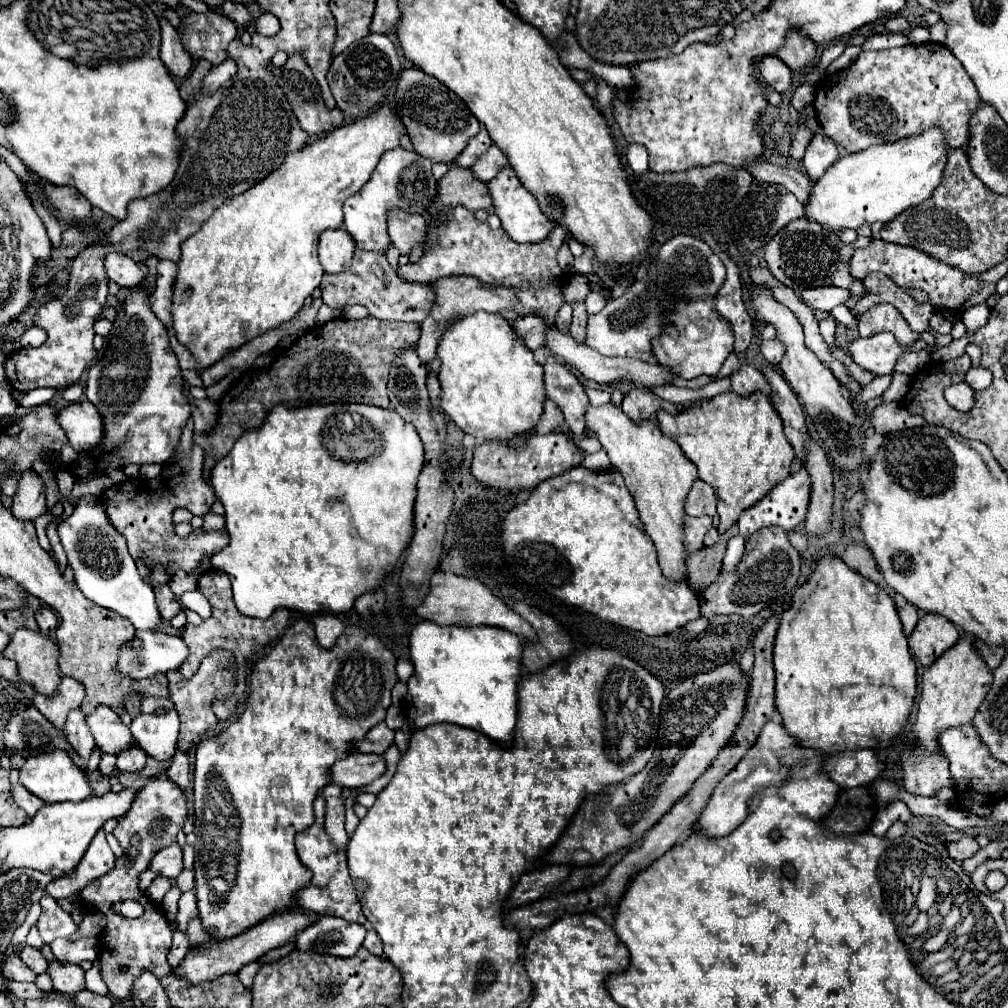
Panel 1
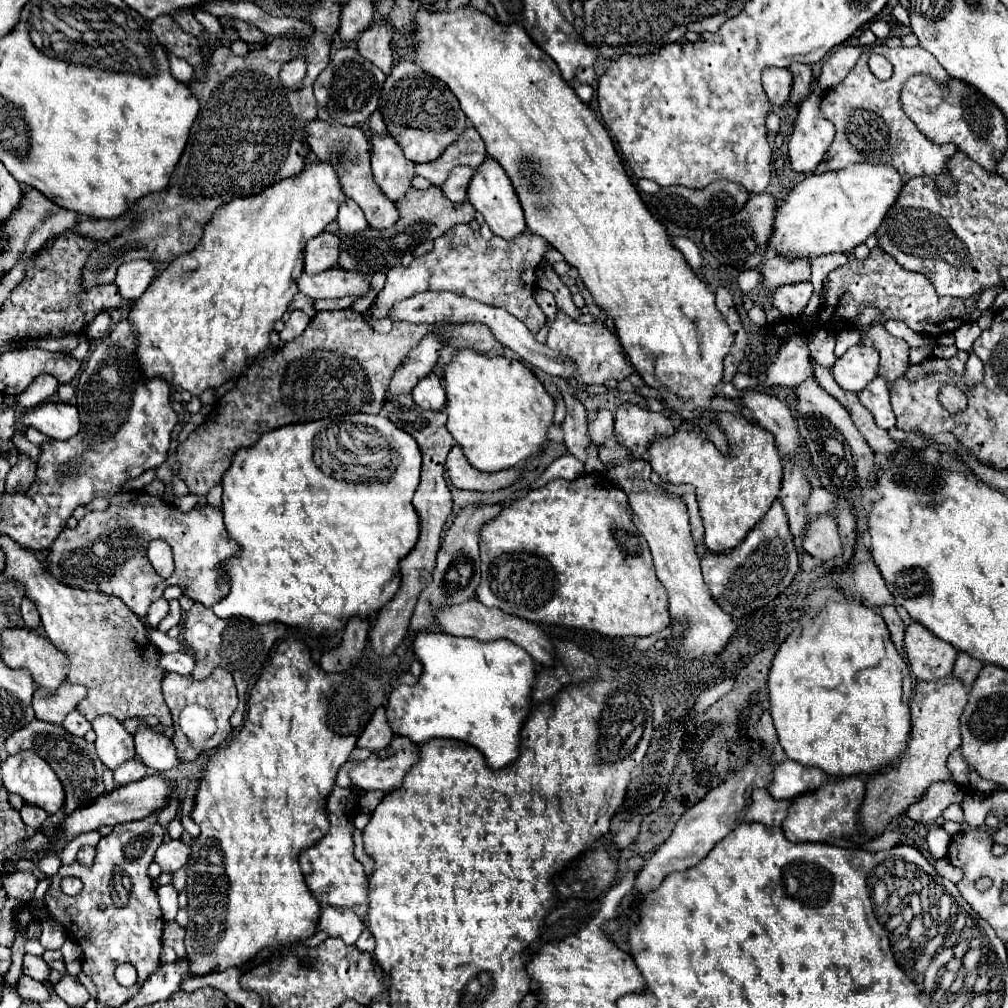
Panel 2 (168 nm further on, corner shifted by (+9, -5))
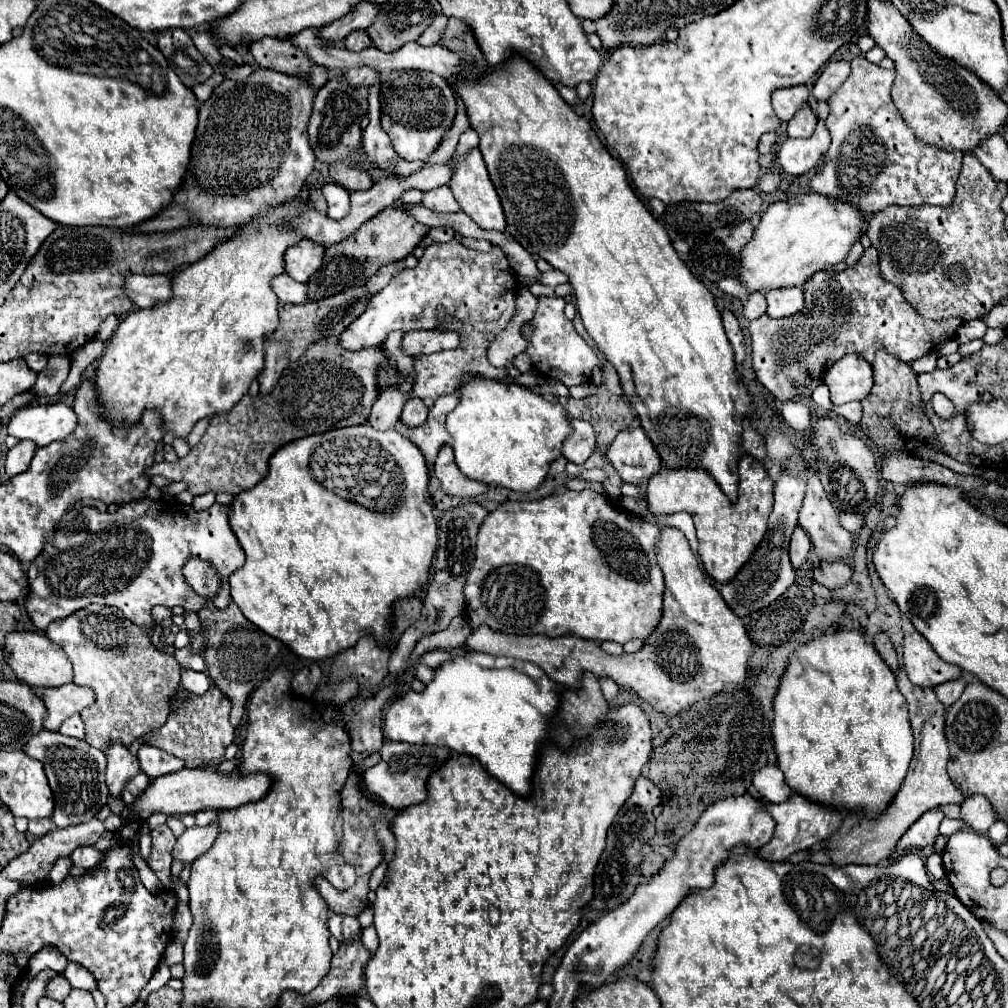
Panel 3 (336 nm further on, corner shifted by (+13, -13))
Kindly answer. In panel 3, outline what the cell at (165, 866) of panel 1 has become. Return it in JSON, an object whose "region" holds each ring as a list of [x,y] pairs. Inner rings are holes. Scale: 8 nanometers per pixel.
{"region":[[[213,823],[207,827],[189,827],[183,835],[177,837],[173,857],[183,863],[193,863],[201,853],[207,853],[213,847],[217,835],[219,829]]]}

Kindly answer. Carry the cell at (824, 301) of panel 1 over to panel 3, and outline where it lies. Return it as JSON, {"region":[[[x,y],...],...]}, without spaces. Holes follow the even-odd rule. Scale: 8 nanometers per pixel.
{"region":[[[801,287],[773,289],[773,291],[767,291],[765,297],[767,297],[767,315],[771,315],[775,319],[799,313],[805,303]]]}

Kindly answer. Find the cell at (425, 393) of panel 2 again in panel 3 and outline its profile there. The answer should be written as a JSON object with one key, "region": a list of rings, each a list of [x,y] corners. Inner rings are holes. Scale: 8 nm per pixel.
{"region":[[[409,399],[403,407],[403,413],[401,413],[401,423],[409,425],[409,427],[419,427],[423,421],[427,419],[427,409],[421,401],[417,399]]]}

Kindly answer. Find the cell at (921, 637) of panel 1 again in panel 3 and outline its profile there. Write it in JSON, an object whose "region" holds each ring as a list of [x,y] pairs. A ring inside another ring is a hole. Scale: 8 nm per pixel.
{"region":[[[917,631],[907,635],[903,641],[903,661],[909,681],[919,687],[937,687],[963,675],[959,667],[943,661]]]}

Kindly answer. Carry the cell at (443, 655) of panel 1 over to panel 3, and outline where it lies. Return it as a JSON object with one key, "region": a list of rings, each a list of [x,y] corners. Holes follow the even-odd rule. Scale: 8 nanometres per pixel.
{"region":[[[457,653],[451,663],[443,663],[435,671],[435,679],[427,683],[425,691],[409,691],[387,709],[383,733],[391,741],[449,747],[455,753],[473,755],[481,761],[489,775],[507,785],[513,793],[527,797],[527,793],[531,793],[537,753],[549,735],[549,723],[557,713],[557,707],[557,683],[551,685],[551,679],[535,663],[515,661],[511,657],[493,657],[487,653]]]}

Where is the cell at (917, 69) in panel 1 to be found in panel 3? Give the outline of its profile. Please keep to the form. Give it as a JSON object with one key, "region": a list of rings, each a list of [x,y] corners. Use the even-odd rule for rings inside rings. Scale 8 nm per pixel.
{"region":[[[863,55],[851,61],[851,73],[847,81],[829,99],[831,113],[825,119],[825,125],[831,133],[831,147],[823,157],[823,167],[809,181],[811,193],[835,197],[847,201],[849,205],[857,205],[859,211],[865,215],[865,221],[869,221],[875,213],[889,205],[949,205],[955,197],[955,181],[961,171],[963,153],[927,145],[915,137],[909,125],[905,125],[889,95],[893,79],[893,69],[881,69],[875,63],[869,63]]]}

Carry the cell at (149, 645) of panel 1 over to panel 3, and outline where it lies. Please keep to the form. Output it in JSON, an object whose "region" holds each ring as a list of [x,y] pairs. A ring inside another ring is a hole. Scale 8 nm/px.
{"region":[[[185,671],[181,673],[181,685],[195,695],[201,695],[209,689],[209,675],[207,673],[197,673],[197,671]]]}

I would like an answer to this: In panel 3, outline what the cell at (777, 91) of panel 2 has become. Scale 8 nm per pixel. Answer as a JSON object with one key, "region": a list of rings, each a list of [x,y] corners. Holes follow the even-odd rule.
{"region":[[[803,85],[779,89],[773,93],[773,107],[781,121],[791,121],[791,117],[795,117],[797,109],[801,109],[807,103],[809,103],[809,91]]]}

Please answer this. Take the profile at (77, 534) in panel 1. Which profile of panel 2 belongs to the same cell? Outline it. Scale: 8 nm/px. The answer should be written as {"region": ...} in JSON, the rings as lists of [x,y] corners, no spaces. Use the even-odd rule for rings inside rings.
{"region":[[[147,625],[147,637],[149,637],[151,643],[155,643],[155,645],[157,645],[161,651],[165,651],[165,653],[173,653],[173,651],[181,651],[181,649],[183,649],[177,639],[167,637],[167,635],[165,635],[163,631],[159,631],[157,627],[149,627],[149,625]]]}

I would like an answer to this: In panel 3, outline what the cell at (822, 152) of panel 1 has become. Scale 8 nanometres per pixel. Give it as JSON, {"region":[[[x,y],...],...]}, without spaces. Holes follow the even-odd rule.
{"region":[[[819,121],[819,133],[809,139],[785,139],[777,161],[789,175],[803,175],[817,165],[817,161],[827,153],[831,137],[823,121]]]}

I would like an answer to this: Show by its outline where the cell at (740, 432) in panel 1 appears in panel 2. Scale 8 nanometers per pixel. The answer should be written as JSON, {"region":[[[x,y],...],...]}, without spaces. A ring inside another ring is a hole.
{"region":[[[719,413],[715,425],[731,443],[729,453],[721,453],[699,431],[675,431],[673,437],[657,437],[647,453],[649,463],[663,481],[691,483],[697,489],[697,503],[705,525],[705,545],[713,553],[733,549],[743,535],[767,513],[781,489],[783,459],[775,449],[775,437],[761,425],[739,413]]]}

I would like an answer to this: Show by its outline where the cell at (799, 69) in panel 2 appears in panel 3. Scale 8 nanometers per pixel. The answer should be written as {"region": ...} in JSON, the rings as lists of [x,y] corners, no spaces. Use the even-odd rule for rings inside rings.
{"region":[[[805,105],[805,107],[799,109],[799,113],[787,123],[787,135],[789,135],[789,137],[811,137],[815,125],[817,125],[817,117],[813,115],[811,107]]]}

